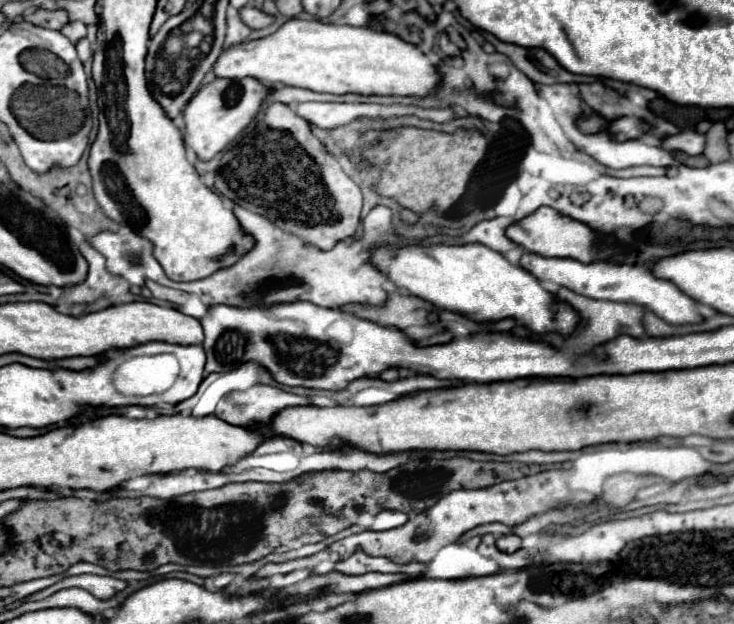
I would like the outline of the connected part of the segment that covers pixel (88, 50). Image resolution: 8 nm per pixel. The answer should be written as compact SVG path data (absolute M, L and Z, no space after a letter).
M81 38L81 40L75 44L75 48L77 48L77 54L79 54L81 62L85 62L85 60L89 60L89 58L93 56L93 46L91 46L91 42L89 42L87 38Z

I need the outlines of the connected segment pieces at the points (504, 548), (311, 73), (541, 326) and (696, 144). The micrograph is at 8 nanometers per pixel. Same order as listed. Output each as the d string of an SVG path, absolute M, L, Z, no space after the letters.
M507 534L507 536L501 536L501 538L497 538L497 548L501 550L501 552L507 552L507 554L511 554L511 552L515 552L515 550L519 550L521 548L521 538L519 536L515 536L515 534Z
M289 20L271 36L241 42L239 46L231 46L223 50L219 62L213 66L213 74L217 78L257 78L267 80L275 86L301 86L315 92L329 94L363 94L363 96L417 96L425 98L427 94L435 94L439 90L443 78L439 78L439 70L427 62L427 56L409 42L403 42L397 34L387 34L383 30L371 26L337 26L323 24L319 20Z
M381 244L371 246L369 254L369 262L397 288L431 302L437 308L459 312L477 322L515 318L519 324L525 324L537 334L557 330L563 336L575 334L581 322L577 312L569 304L557 302L551 292L541 288L539 280L535 280L529 272L525 272L517 264L511 264L499 252L487 246Z
M685 130L679 134L669 134L661 138L661 148L665 150L681 150L689 156L697 156L703 154L705 148L705 134L697 132L697 130Z

